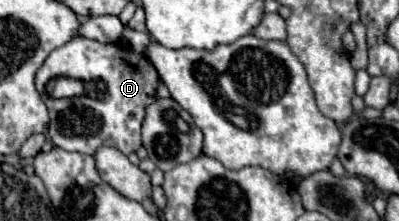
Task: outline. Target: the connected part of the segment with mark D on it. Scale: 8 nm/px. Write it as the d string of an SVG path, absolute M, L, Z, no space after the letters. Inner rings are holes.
M74 36L64 46L52 50L42 68L36 72L36 90L50 112L48 134L54 146L82 154L94 154L100 146L118 148L122 154L136 152L142 146L140 128L146 108L158 100L158 84L160 76L144 54L82 36ZM56 76L96 84L100 82L102 88L90 88L88 94L56 100L46 94L46 82Z

